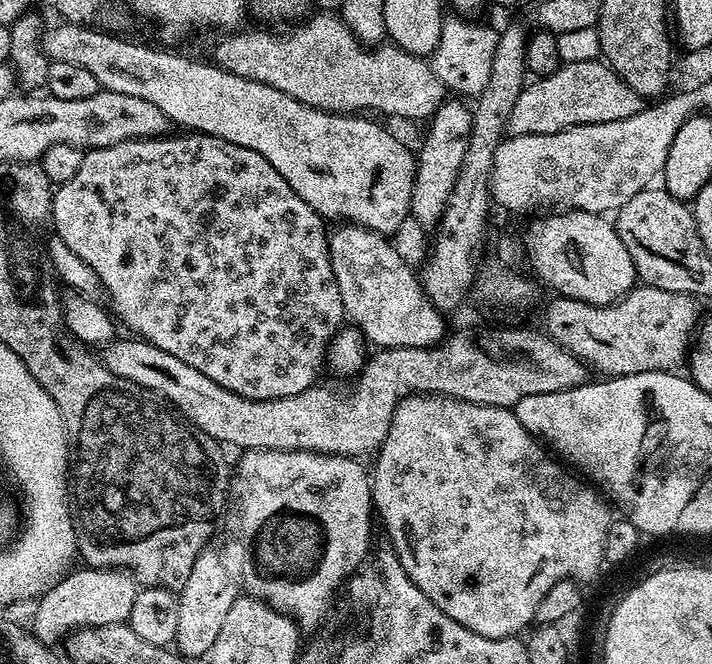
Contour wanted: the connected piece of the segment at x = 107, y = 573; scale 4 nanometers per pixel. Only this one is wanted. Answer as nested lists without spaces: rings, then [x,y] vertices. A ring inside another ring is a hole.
[[[78,568],[69,571],[35,601],[36,613],[32,616],[30,631],[43,644],[56,646],[67,632],[69,635],[78,628],[123,624],[128,619],[138,591],[135,579],[118,568]]]

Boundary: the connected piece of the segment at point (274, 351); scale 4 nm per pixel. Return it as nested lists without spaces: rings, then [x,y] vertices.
[[[189,131],[186,136],[165,134],[155,139],[122,141],[114,146],[93,148],[84,152],[82,166],[70,182],[59,185],[53,191],[50,211],[55,235],[86,264],[93,268],[103,291],[108,291],[116,312],[133,328],[137,337],[154,347],[169,352],[174,358],[201,371],[207,378],[228,391],[247,400],[274,400],[306,391],[317,383],[320,359],[325,359],[326,345],[340,331],[346,313],[336,279],[332,273],[332,258],[328,254],[329,241],[324,240],[320,229],[321,217],[302,198],[298,198],[291,186],[253,148],[226,142],[217,136]]]

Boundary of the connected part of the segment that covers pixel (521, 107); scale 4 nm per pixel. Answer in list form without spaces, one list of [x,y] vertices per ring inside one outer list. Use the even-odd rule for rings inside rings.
[[[603,59],[570,60],[561,63],[554,74],[525,83],[518,102],[514,102],[514,110],[510,110],[507,131],[514,136],[554,134],[583,124],[630,118],[645,106],[645,97],[635,92]]]

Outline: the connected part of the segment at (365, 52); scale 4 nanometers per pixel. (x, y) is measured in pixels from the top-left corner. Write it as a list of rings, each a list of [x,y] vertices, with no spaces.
[[[324,10],[315,16],[309,15],[303,22],[297,23],[289,32],[267,32],[267,27],[256,26],[249,32],[232,30],[216,44],[211,59],[216,67],[225,72],[243,76],[245,80],[257,80],[260,84],[269,84],[282,90],[286,96],[301,100],[310,108],[323,108],[325,112],[341,114],[364,114],[373,108],[376,112],[385,112],[388,116],[405,116],[408,120],[427,121],[436,113],[437,108],[446,99],[446,87],[435,76],[429,61],[415,56],[395,46],[376,46],[369,50],[344,24],[339,15]]]

